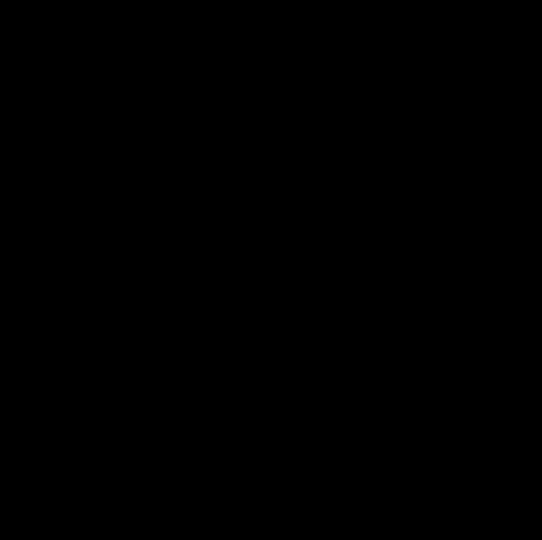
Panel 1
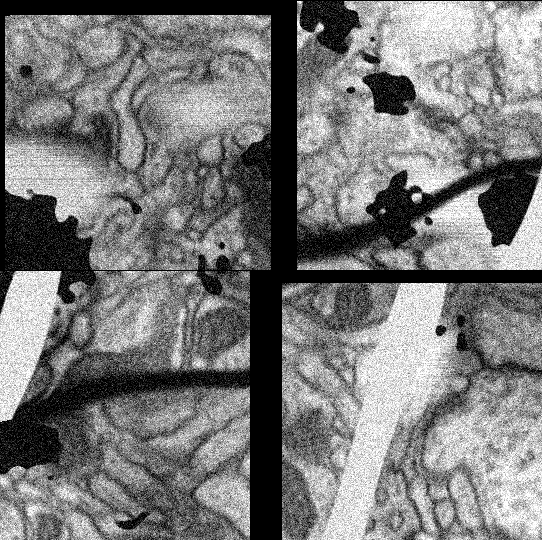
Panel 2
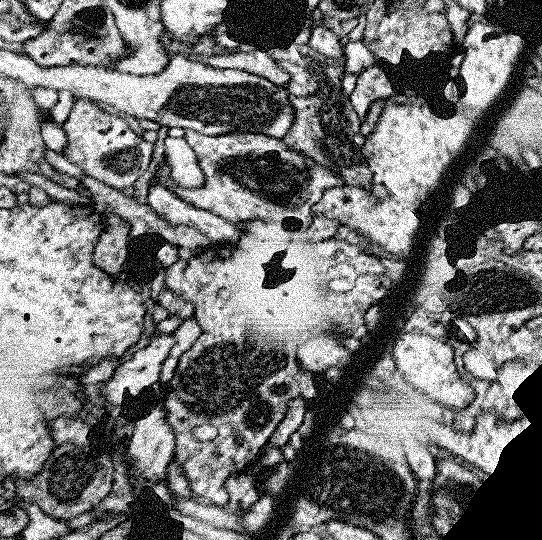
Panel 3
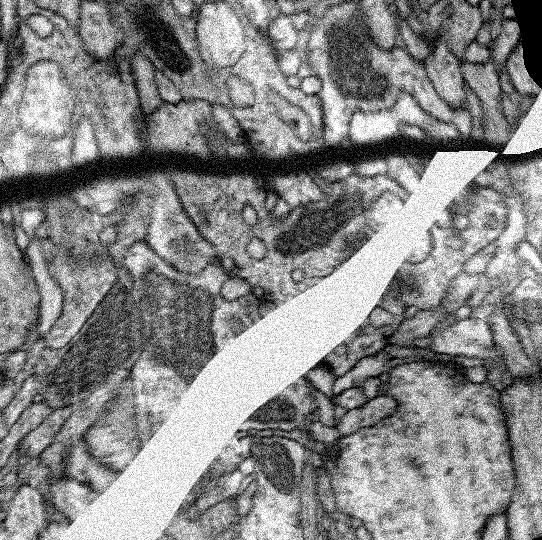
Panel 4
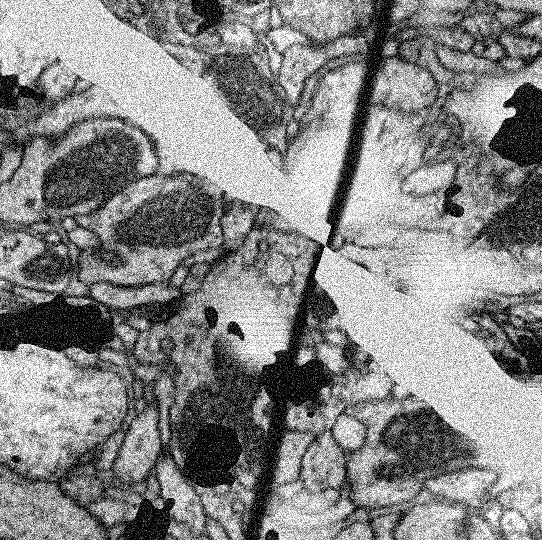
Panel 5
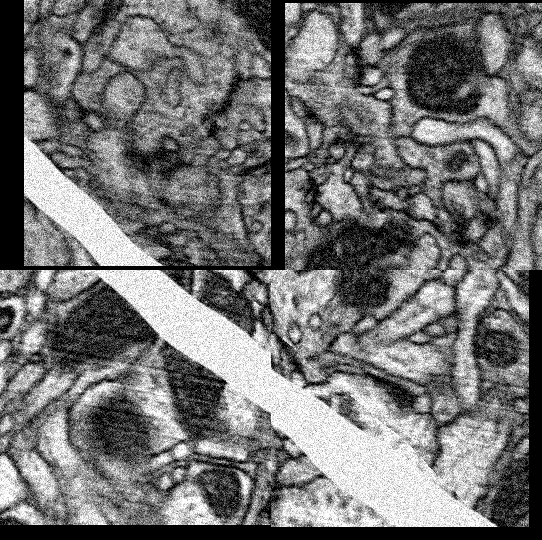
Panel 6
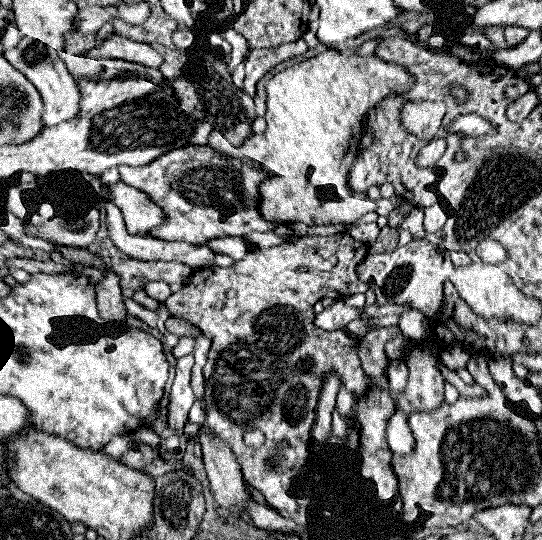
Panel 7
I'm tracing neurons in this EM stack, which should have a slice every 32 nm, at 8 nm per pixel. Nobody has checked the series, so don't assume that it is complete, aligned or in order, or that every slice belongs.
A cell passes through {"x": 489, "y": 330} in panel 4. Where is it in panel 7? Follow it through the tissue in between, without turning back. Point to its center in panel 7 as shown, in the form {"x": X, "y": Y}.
{"x": 182, "y": 400}

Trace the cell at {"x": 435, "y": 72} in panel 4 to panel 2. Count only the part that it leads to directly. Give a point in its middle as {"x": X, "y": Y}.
{"x": 101, "y": 44}

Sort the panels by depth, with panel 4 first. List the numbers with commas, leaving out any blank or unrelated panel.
4, 2, 6, 5, 3, 7

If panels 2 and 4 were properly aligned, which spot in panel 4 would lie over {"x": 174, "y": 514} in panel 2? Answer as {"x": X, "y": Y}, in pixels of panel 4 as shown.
{"x": 4, "y": 472}

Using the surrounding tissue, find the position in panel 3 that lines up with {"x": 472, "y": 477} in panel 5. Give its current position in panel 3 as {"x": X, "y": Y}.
{"x": 365, "y": 537}

